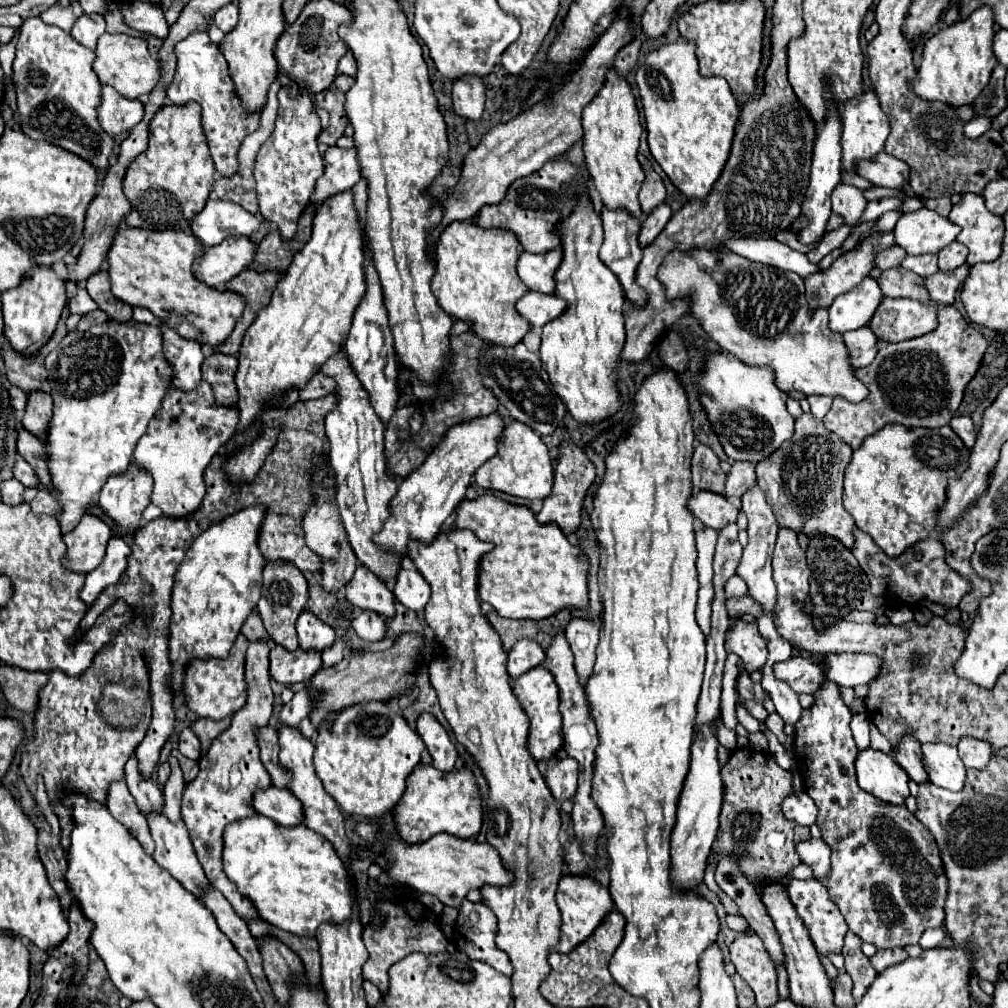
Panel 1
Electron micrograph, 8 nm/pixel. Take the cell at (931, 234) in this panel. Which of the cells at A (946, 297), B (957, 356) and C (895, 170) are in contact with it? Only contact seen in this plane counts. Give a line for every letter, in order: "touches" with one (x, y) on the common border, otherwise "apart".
A: apart
B: apart
C: apart

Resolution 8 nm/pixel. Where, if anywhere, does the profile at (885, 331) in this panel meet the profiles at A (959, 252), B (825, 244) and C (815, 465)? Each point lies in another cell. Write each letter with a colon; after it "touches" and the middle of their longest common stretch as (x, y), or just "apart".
A: apart
B: apart
C: apart

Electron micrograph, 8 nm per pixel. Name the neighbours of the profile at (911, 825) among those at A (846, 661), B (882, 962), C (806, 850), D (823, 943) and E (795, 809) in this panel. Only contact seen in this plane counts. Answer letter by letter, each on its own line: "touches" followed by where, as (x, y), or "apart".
A: touches (833, 682)
B: touches (890, 948)
C: touches (830, 857)
D: touches (835, 904)
E: touches (814, 803)

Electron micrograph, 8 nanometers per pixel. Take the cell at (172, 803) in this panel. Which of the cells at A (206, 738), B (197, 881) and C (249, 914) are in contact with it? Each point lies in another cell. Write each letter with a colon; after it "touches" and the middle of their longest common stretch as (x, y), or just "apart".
A: apart
B: touches (169, 819)
C: touches (181, 803)

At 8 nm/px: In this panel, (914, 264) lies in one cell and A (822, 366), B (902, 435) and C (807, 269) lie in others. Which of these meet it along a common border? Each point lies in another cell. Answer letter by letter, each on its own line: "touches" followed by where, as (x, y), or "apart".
A: apart
B: apart
C: apart

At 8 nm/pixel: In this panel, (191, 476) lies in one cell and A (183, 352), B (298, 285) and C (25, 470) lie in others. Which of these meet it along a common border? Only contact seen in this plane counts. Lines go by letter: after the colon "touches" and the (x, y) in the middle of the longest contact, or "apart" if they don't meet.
A: touches (184, 390)
B: touches (238, 418)
C: apart

